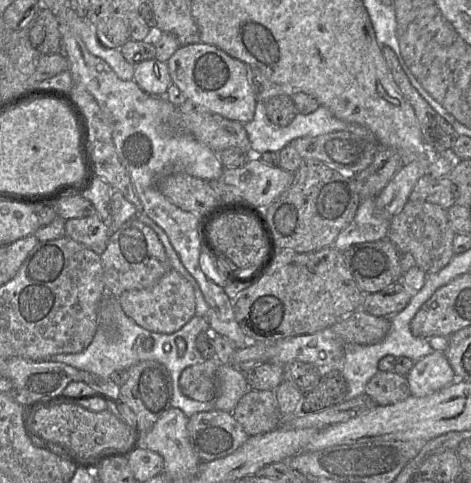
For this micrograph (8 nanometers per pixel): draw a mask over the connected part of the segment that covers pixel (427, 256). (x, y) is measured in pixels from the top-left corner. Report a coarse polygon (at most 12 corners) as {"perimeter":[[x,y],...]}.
{"perimeter":[[411,199],[387,238],[427,275],[455,255],[447,210]]}

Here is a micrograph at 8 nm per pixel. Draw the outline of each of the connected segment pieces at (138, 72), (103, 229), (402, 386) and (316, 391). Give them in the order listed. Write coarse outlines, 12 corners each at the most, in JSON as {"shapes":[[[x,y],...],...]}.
{"shapes":[[[156,58],[134,67],[146,93],[165,96],[173,83],[167,62]],[[98,215],[65,220],[66,236],[101,255],[110,228]],[[380,370],[366,393],[380,406],[411,395],[407,375]],[[341,371],[321,376],[305,392],[298,413],[323,410],[346,400]]]}

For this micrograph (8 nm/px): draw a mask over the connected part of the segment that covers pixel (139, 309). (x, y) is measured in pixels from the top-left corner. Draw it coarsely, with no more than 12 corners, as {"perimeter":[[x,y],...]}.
{"perimeter":[[170,269],[122,293],[141,327],[173,334],[196,315],[194,289]]}

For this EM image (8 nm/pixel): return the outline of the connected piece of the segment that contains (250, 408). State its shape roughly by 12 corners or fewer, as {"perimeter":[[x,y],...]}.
{"perimeter":[[250,389],[232,414],[250,437],[282,424],[275,391]]}

